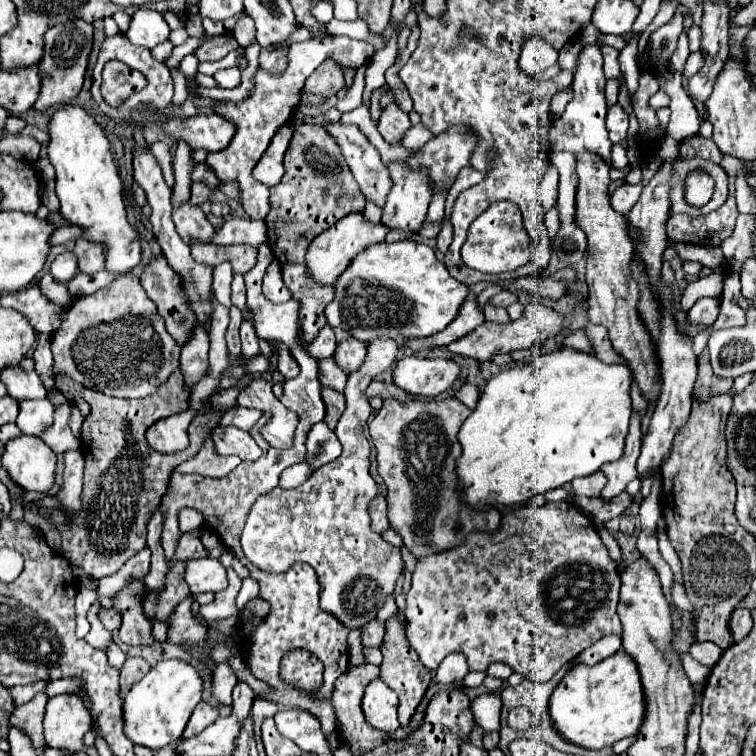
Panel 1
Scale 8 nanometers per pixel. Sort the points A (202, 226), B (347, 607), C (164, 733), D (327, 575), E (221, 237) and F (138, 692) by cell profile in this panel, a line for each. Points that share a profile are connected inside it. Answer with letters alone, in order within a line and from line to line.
A
B D
C F
E

